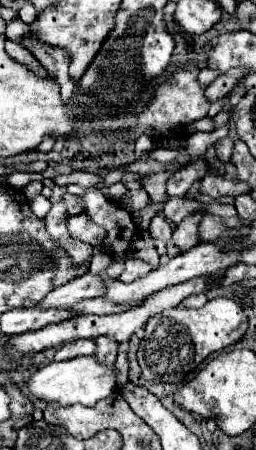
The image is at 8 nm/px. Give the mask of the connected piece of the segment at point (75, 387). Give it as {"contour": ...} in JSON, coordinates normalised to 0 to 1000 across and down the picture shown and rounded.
{"contour":[[[324,789],[277,802],[207,802],[199,811],[152,820],[105,856],[82,856],[82,869],[113,882],[145,882],[168,896],[238,896],[238,900],[285,900],[324,896],[340,904],[363,904],[379,891],[418,887],[457,864],[457,833],[449,811],[402,811],[379,802],[371,789]]]}

